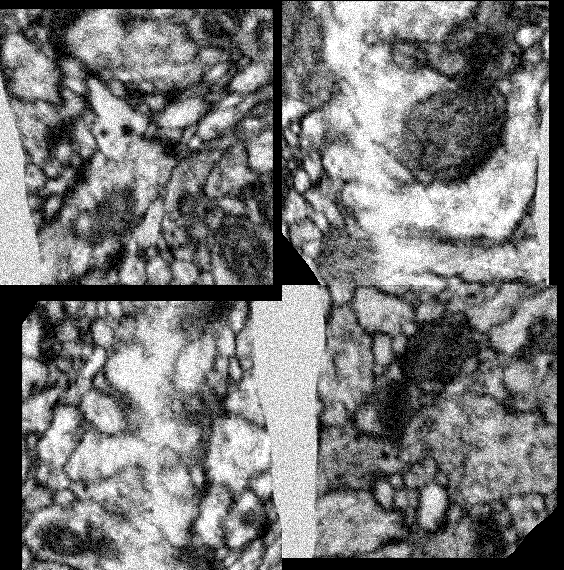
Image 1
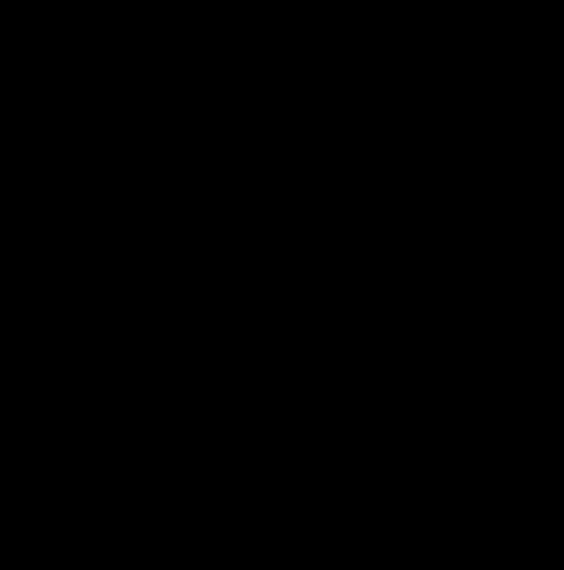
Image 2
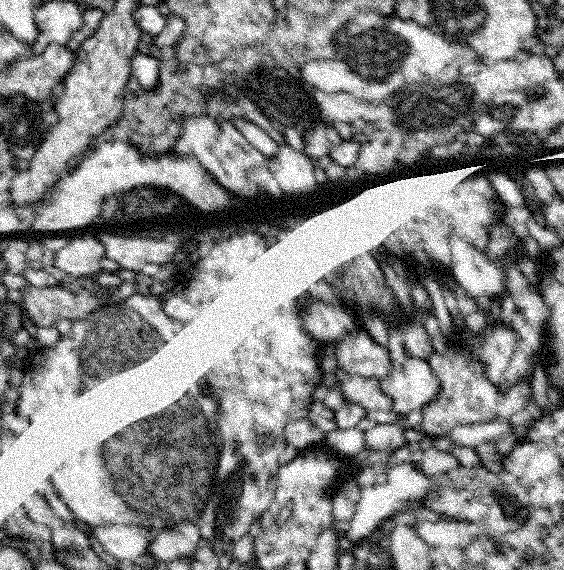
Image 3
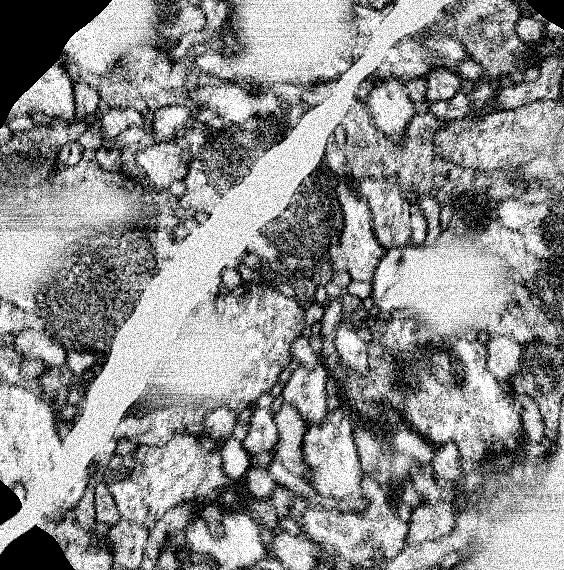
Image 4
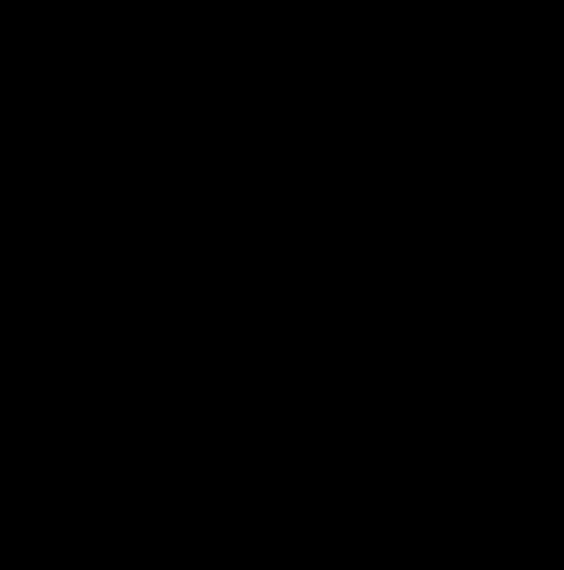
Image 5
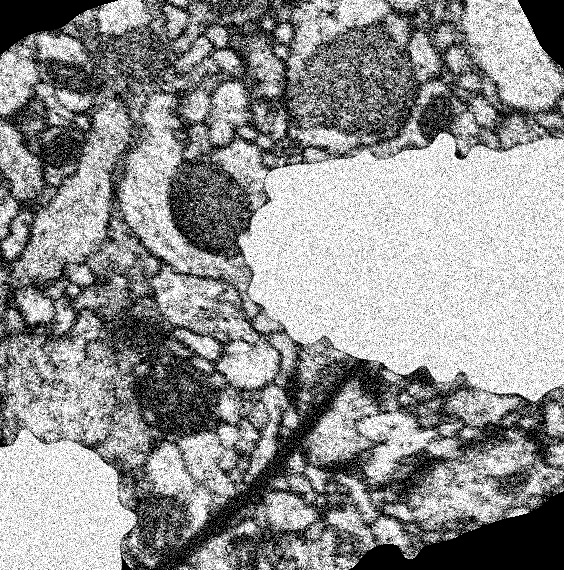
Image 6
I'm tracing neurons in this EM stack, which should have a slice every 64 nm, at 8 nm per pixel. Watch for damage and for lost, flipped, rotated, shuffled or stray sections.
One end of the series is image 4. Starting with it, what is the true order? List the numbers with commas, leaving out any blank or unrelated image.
4, 3, 6, 1

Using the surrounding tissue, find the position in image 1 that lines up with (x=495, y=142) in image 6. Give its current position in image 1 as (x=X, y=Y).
(x=60, y=490)

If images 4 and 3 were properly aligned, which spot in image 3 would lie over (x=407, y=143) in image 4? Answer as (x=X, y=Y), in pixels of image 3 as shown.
(x=175, y=80)

